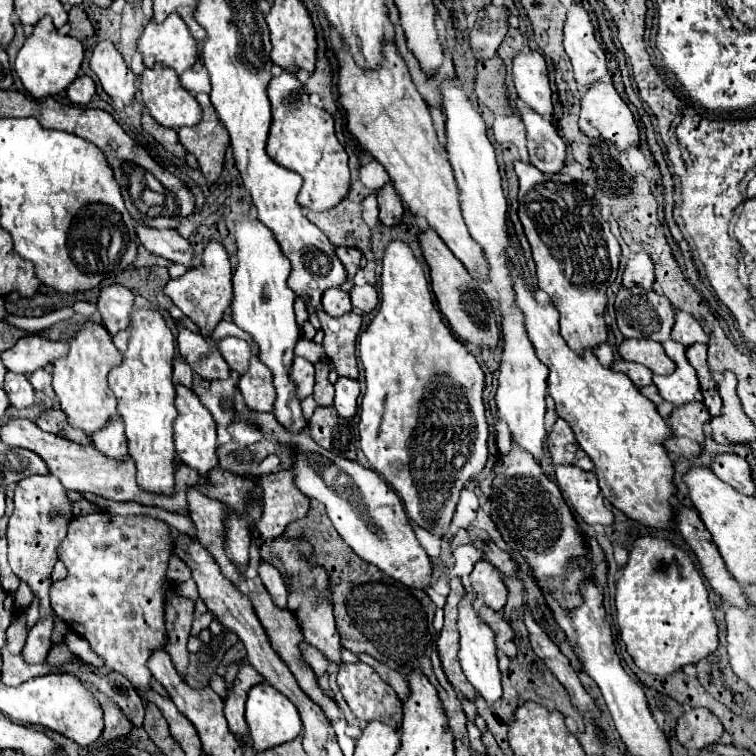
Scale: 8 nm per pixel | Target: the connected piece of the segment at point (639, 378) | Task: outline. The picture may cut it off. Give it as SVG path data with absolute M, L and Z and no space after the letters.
M625 360L613 362L613 364L611 364L611 370L629 376L629 380L631 380L637 388L643 388L643 386L651 384L651 376L653 376L653 374L649 372L649 368L645 368L645 366L641 366L641 364L635 364L635 362L625 362Z

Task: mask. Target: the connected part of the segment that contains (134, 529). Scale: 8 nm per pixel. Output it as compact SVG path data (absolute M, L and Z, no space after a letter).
M95 512L95 514L85 514L85 516L79 516L79 518L71 520L67 536L63 538L63 542L57 548L59 560L67 566L67 578L59 580L59 582L53 582L53 586L51 586L51 608L53 608L53 612L69 624L71 632L79 634L81 638L85 638L91 644L91 648L105 660L107 668L111 668L115 672L121 672L125 678L129 678L141 690L149 690L151 672L147 668L147 660L149 660L151 652L165 646L165 590L167 590L165 586L169 584L165 572L167 572L167 560L171 556L169 544L173 544L171 526L167 526L161 520L155 520L155 518L149 518L149 516L117 516L117 514L109 514L109 512Z

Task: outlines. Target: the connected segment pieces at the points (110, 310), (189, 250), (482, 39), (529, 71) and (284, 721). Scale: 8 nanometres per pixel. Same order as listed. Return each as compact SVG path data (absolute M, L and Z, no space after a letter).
M111 284L101 290L97 310L111 336L129 326L133 302L135 302L133 292L121 284Z
M137 226L137 236L149 252L165 260L183 264L185 268L193 266L193 246L177 230L157 230L149 226Z
M485 6L477 14L477 22L471 28L471 50L481 58L493 58L499 44L507 34L509 12L505 6Z
M539 52L517 54L513 58L513 82L517 96L537 114L551 116L551 88L547 78L547 64Z
M261 682L249 690L249 696L245 703L245 719L249 724L249 730L251 730L253 748L257 752L269 750L277 744L285 744L301 732L301 718L299 718L297 708L293 706L293 702L267 682Z

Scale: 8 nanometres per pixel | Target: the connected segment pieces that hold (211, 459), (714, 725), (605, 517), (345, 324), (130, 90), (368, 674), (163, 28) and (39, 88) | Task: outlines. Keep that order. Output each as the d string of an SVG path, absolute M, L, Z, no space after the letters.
M177 386L177 398L175 406L179 410L179 416L175 420L175 448L177 456L193 470L197 470L203 478L207 478L207 472L217 466L217 432L215 432L215 420L211 412L201 404L197 394L191 388Z
M693 708L677 722L677 740L687 750L701 750L709 744L717 744L721 734L723 724L707 708Z
M557 466L555 474L565 500L587 524L613 524L613 512L601 496L595 472L585 472L577 466Z
M317 310L317 316L325 332L325 340L323 340L325 354L335 364L337 374L347 378L359 378L355 342L361 330L361 314L347 312L339 318L333 318L327 312Z
M105 40L93 48L91 56L91 70L97 74L103 90L111 96L129 104L137 92L135 74L123 62L121 52L115 48L113 42Z
M343 664L339 668L337 684L339 684L340 691L343 692L349 708L353 710L353 714L359 720L363 720L363 722L381 720L381 722L389 724L391 728L399 730L399 726L401 726L401 700L393 692L393 688L377 676L377 672L373 668L369 668L365 664Z
M171 14L163 24L151 20L137 42L137 50L143 56L145 66L163 62L171 66L177 74L183 74L195 64L195 46L195 38L177 14Z
M45 16L35 24L33 34L25 40L17 54L15 70L33 98L45 98L65 90L75 78L83 62L83 44L73 36L61 36L53 26L51 18Z

